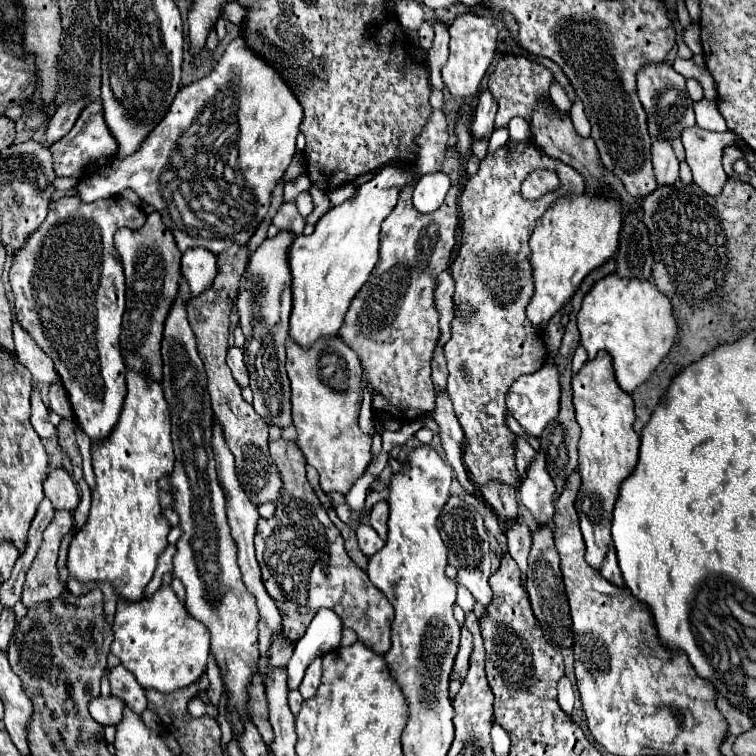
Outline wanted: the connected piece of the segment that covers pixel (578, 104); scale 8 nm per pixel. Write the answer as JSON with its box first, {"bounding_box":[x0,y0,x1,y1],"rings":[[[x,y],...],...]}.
{"bounding_box":[569,101,591,133],"rings":[[[574,101],[574,105],[569,112],[574,128],[578,133],[578,126],[591,126],[584,112],[584,106],[582,101]]]}

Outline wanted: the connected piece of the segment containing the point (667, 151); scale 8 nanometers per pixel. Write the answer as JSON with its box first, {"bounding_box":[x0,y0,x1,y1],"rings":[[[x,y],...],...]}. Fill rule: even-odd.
{"bounding_box":[652,141,678,185],"rings":[[[654,141],[652,143],[652,163],[654,163],[654,175],[656,185],[672,185],[678,177],[678,159],[670,147],[668,141]]]}

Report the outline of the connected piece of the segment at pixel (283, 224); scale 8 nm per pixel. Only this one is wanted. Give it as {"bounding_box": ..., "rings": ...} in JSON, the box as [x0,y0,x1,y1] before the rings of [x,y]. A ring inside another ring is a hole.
{"bounding_box":[272,203,304,235],"rings":[[[282,203],[272,223],[278,227],[278,231],[290,231],[292,235],[302,235],[302,229],[304,229],[304,219],[298,213],[294,203]]]}

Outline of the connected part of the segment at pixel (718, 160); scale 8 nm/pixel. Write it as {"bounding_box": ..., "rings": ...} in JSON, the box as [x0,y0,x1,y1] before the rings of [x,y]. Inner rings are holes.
{"bounding_box":[682,127,746,197],"rings":[[[696,127],[682,131],[682,143],[686,149],[686,163],[692,169],[694,183],[708,195],[718,197],[722,193],[728,175],[722,169],[722,149],[726,145],[746,145],[734,133],[714,133]]]}

